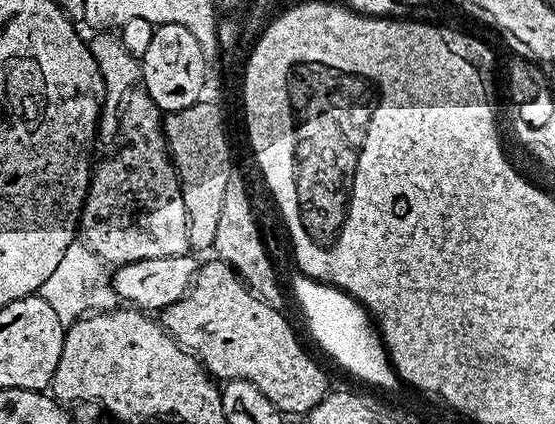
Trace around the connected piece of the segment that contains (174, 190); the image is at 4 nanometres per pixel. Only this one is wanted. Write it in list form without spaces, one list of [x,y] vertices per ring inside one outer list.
[[[143,88],[129,93],[124,104],[124,115],[120,118],[120,138],[124,146],[118,147],[109,158],[95,163],[92,178],[88,182],[88,195],[84,207],[80,209],[78,227],[83,242],[112,268],[138,260],[155,260],[157,256],[186,254],[192,246],[186,200],[180,187],[180,173],[168,149],[162,111]]]

